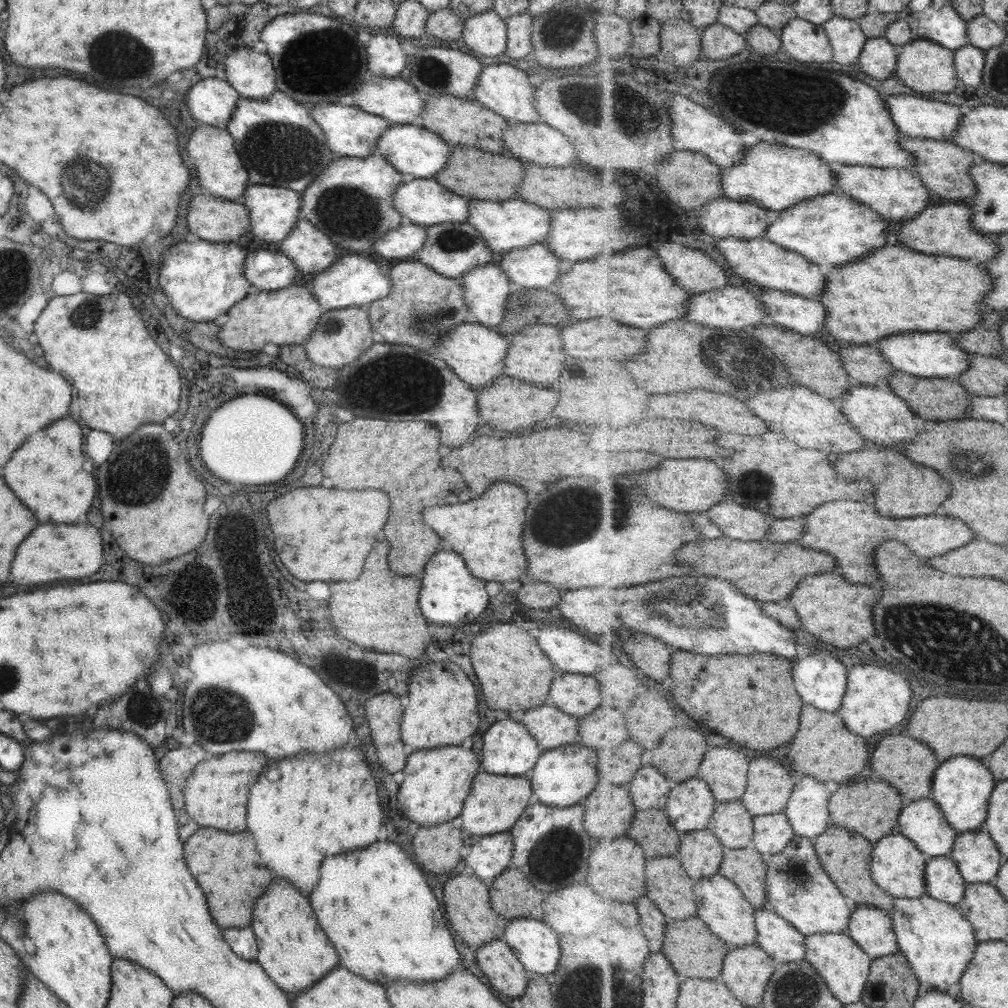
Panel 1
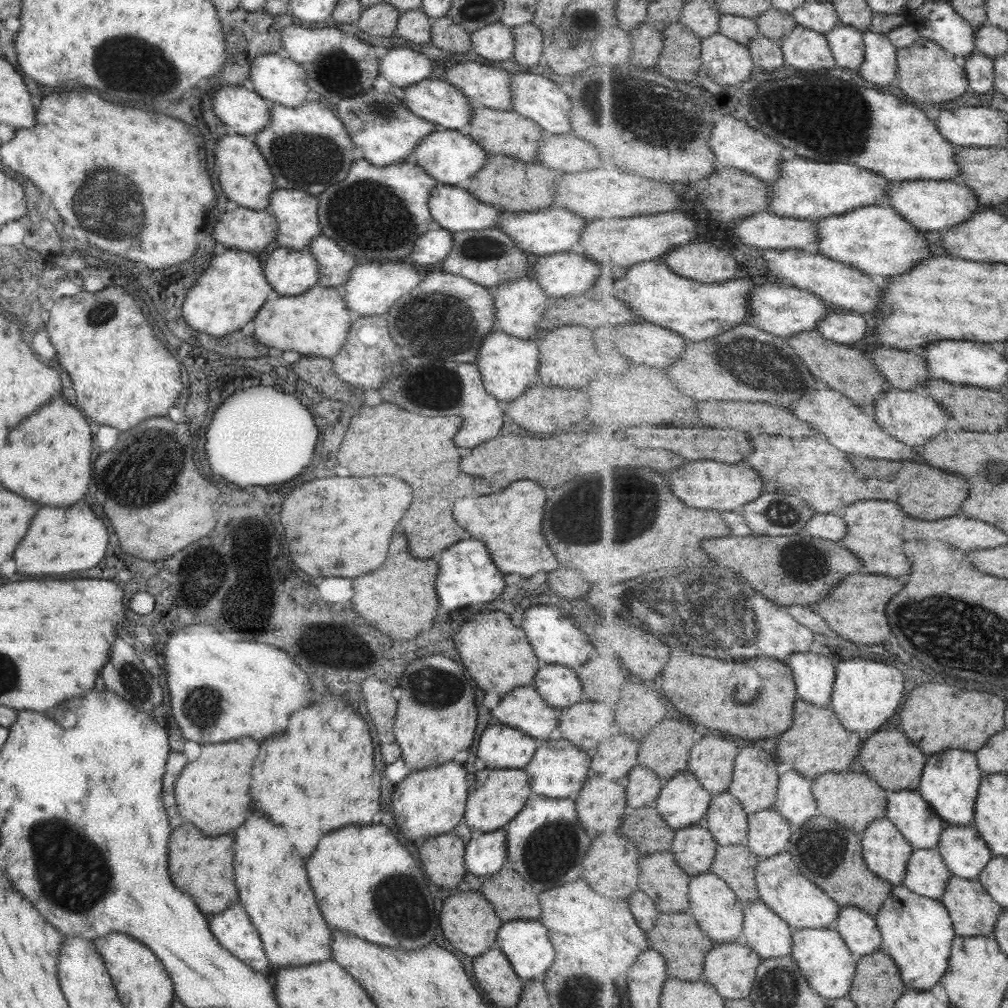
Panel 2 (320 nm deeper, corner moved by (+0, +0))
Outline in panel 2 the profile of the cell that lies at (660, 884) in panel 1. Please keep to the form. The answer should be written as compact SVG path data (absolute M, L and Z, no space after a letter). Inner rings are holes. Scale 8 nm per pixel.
M658 852L643 858L640 864L641 888L653 896L653 902L663 913L691 913L692 904L689 902L691 875L682 867L673 854Z

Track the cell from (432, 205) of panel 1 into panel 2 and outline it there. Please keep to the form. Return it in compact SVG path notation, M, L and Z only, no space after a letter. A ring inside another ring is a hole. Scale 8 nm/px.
M437 183L429 196L428 209L435 227L450 232L496 227L499 211L473 198L463 187Z

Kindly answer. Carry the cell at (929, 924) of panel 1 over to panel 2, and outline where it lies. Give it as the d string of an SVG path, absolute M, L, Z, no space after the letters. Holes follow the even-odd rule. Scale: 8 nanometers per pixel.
M904 885L894 886L891 897L877 915L877 922L884 939L880 951L888 953L896 961L905 990L940 989L940 980L948 971L952 944L958 935L952 916L940 899L921 896Z

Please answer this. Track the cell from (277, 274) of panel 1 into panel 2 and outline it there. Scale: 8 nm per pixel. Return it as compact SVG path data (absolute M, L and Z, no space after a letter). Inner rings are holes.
M277 247L262 263L267 284L278 296L297 296L318 282L318 264L307 250Z

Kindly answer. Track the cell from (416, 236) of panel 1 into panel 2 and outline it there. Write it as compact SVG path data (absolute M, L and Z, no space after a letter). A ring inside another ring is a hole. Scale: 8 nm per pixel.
M432 227L423 232L411 249L409 258L411 264L435 264L445 260L452 247L451 232L438 227Z

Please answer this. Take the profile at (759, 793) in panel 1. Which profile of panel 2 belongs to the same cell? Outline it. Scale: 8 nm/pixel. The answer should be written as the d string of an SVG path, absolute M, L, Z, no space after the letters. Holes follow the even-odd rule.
M745 748L736 758L736 770L728 790L740 800L745 812L756 813L773 808L780 786L775 758L763 748Z

